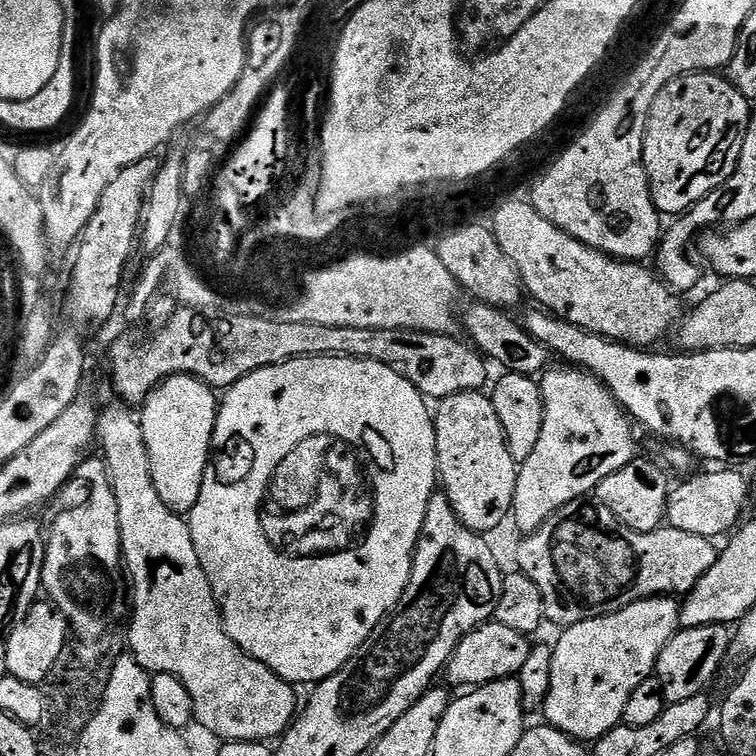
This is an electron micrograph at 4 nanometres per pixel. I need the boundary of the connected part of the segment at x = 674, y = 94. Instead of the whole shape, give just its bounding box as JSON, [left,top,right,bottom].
[644,72,754,217]

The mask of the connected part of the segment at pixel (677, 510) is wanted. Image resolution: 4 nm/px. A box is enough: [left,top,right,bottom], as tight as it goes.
[667,472,748,538]

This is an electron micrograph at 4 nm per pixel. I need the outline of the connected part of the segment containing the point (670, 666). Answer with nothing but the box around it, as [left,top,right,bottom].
[654,624,732,704]

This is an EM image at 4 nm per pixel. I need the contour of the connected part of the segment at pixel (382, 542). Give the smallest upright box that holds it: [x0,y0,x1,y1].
[186,356,437,686]

